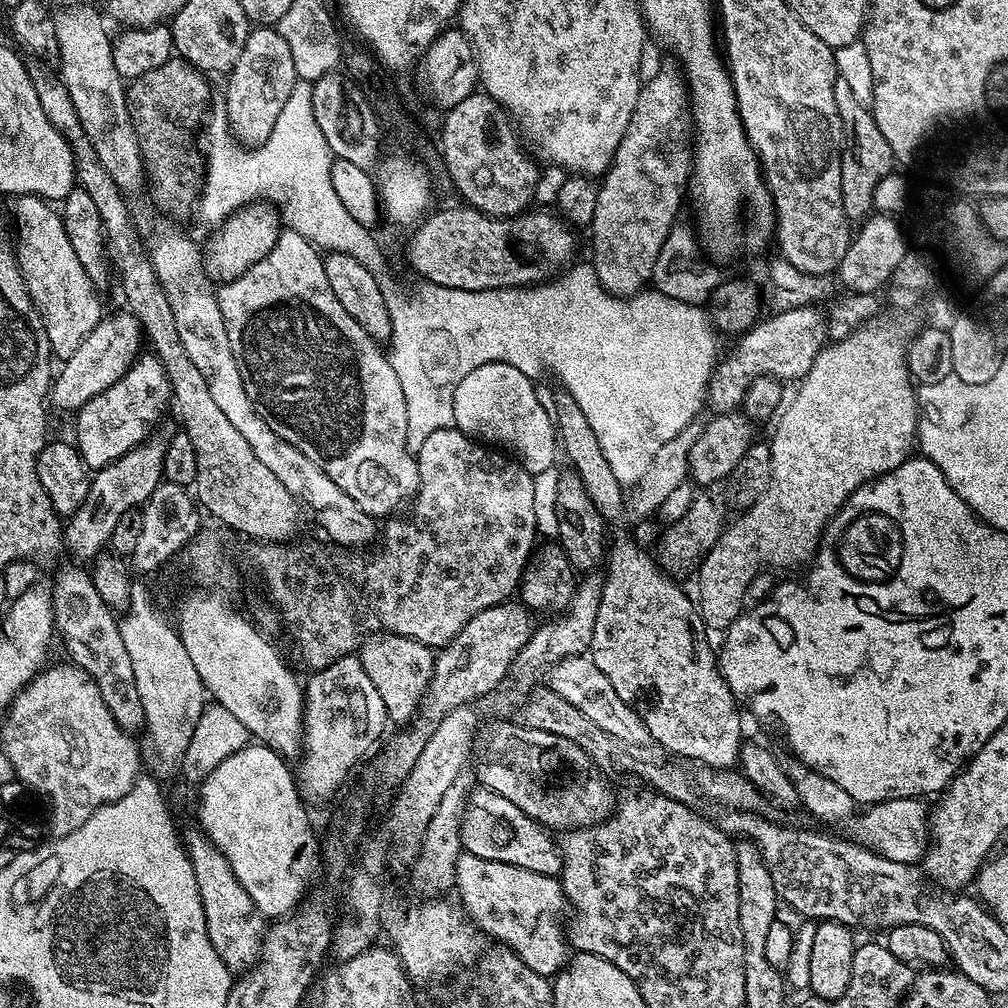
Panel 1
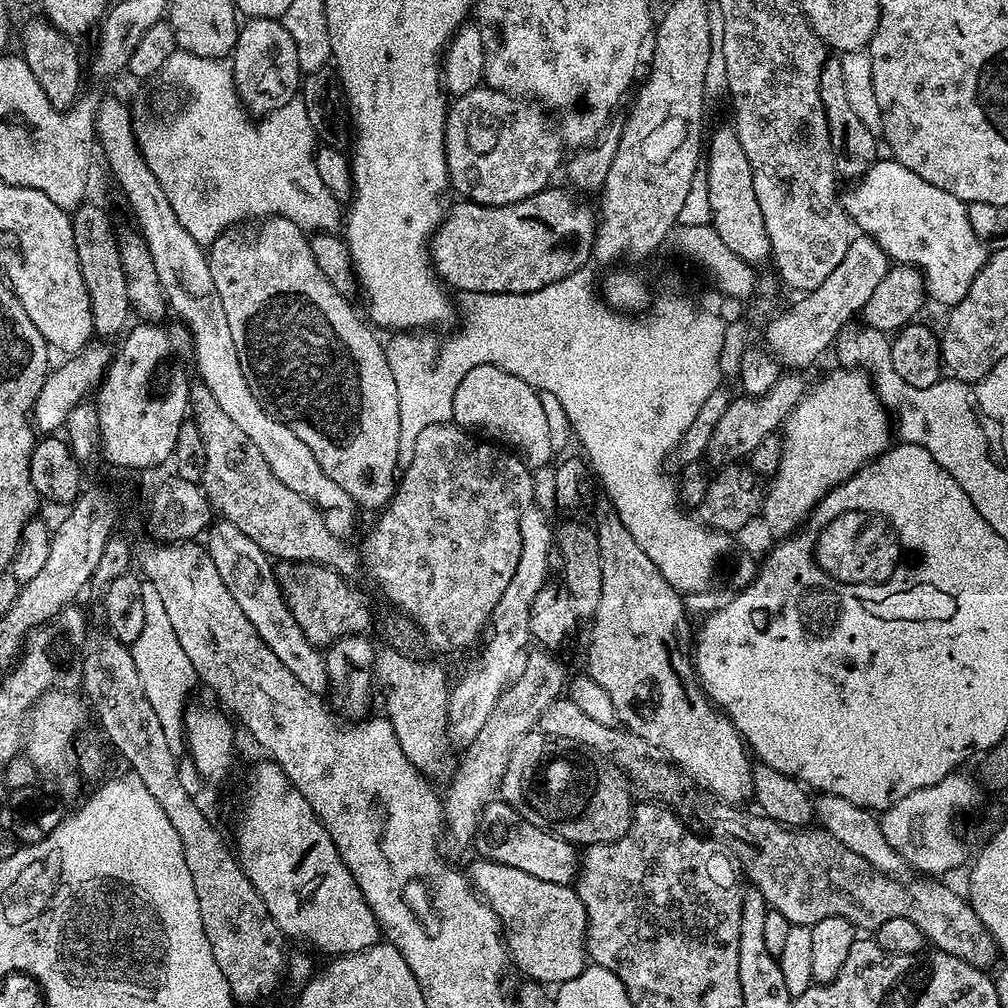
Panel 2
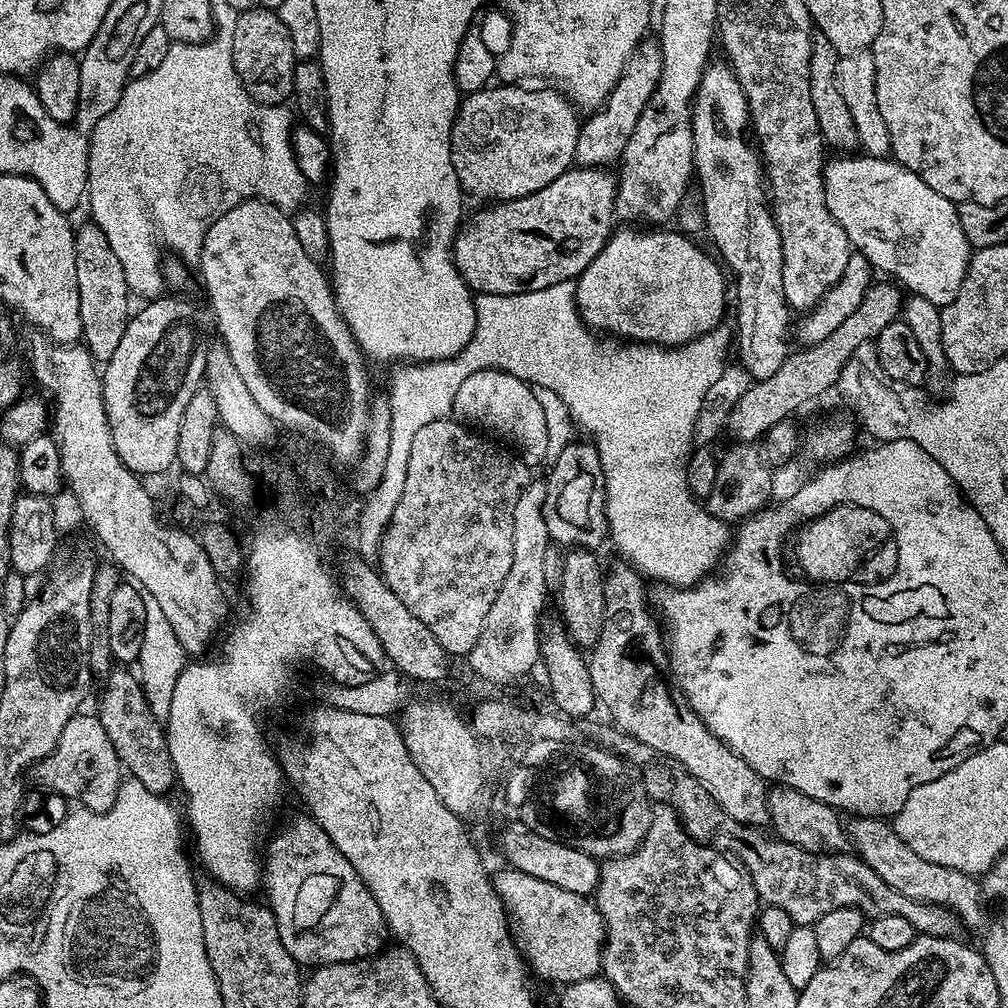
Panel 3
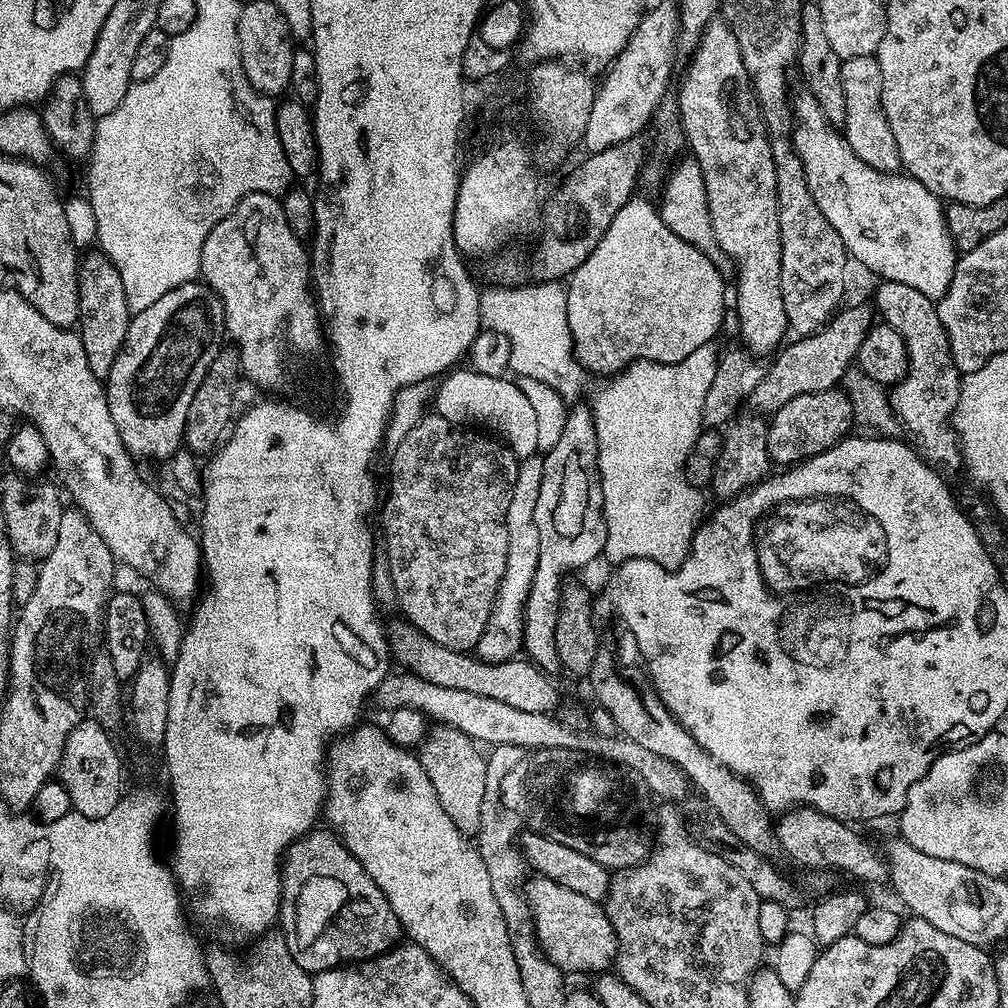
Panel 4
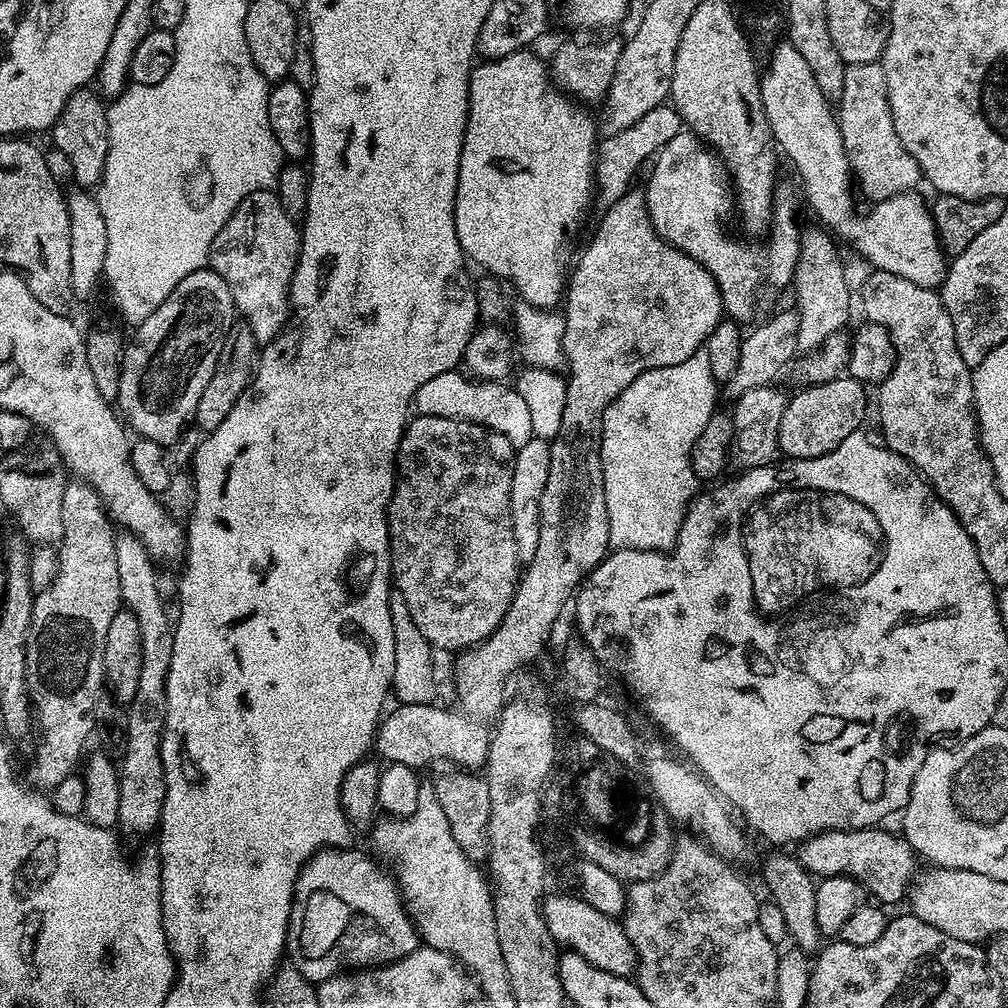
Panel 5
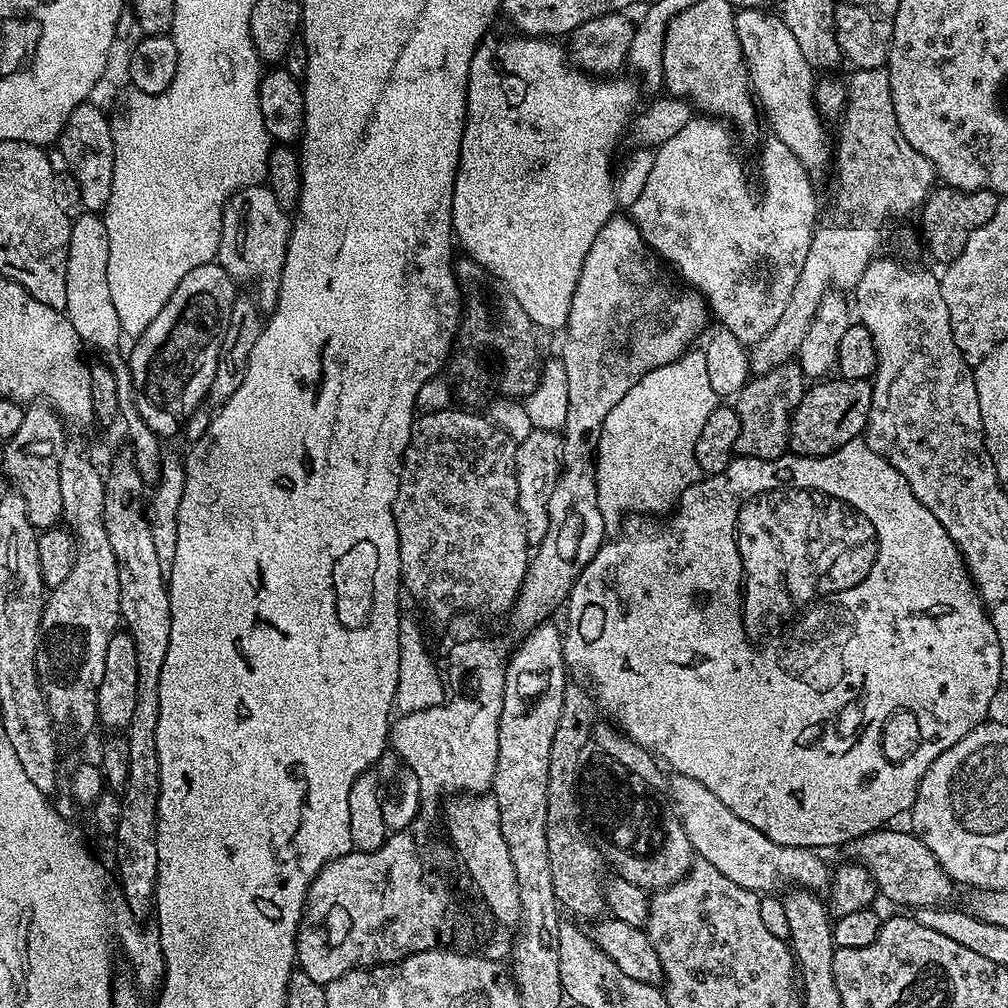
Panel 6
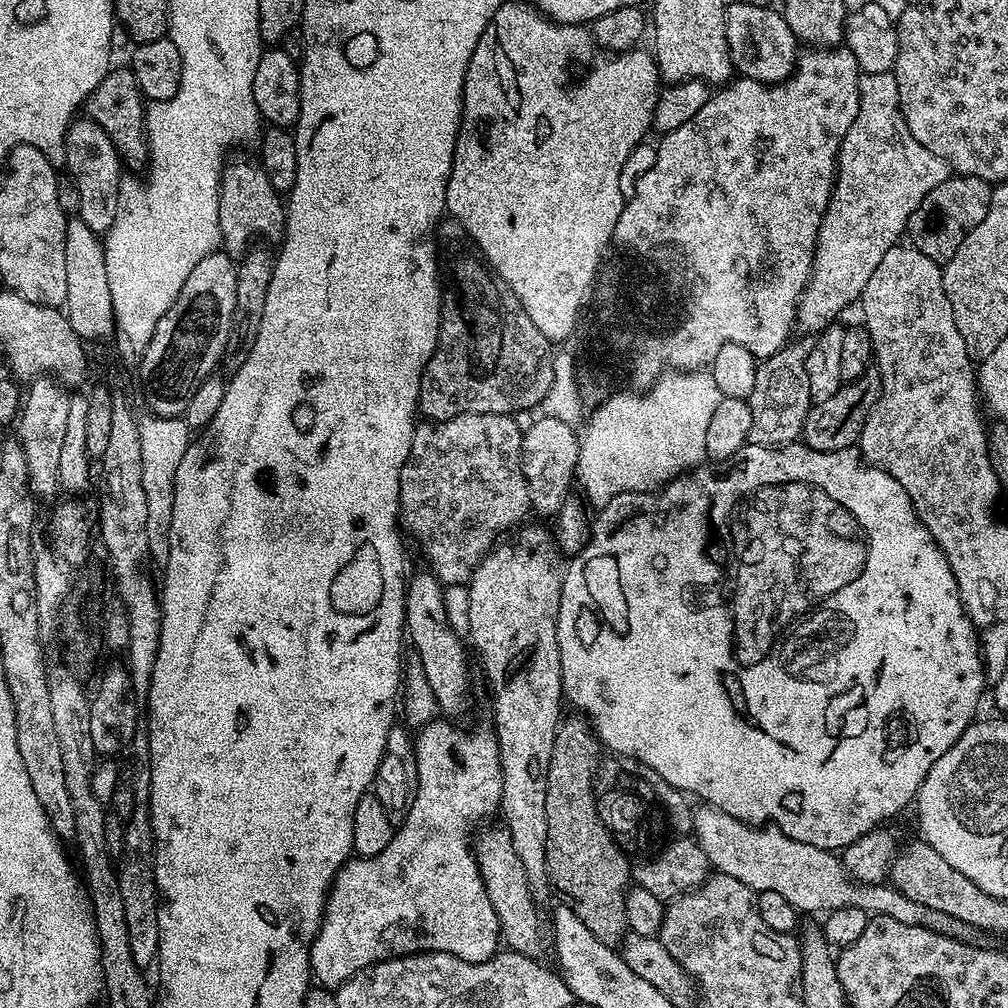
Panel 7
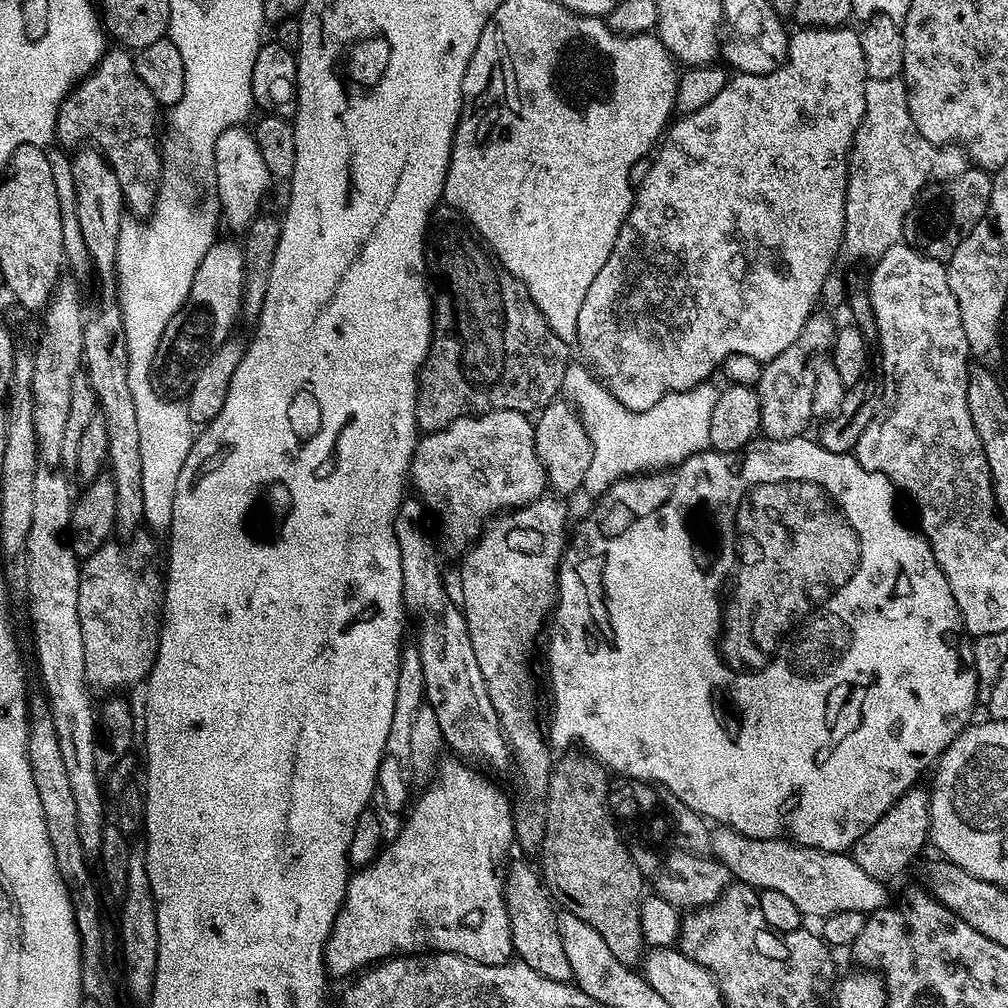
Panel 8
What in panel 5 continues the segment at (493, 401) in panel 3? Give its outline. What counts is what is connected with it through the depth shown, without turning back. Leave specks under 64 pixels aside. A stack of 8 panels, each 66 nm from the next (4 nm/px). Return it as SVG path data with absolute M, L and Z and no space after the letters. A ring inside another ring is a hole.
M460 370L438 374L430 378L430 382L422 382L422 386L418 386L416 396L412 400L412 407L417 416L454 418L471 424L481 424L483 428L489 428L506 437L513 449L526 446L526 442L534 439L529 407L526 406L525 399L516 392L515 387L504 382L481 382L478 379L469 378Z

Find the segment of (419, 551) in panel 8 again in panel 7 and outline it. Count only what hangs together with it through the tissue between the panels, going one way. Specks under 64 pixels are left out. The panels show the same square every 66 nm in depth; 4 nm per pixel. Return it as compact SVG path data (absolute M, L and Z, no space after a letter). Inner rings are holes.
M430 570L407 577L404 590L404 623L406 636L416 647L414 656L420 660L426 679L437 699L439 711L448 718L460 718L468 708L468 652L465 641L448 621L448 604L444 601L445 585Z

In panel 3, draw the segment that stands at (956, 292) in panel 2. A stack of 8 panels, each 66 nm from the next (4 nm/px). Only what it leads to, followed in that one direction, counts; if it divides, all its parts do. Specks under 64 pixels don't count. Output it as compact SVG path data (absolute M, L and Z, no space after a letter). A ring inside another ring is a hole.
M840 154L832 159L824 166L826 210L830 210L830 214L834 214L834 222L846 230L849 245L866 257L877 273L885 272L888 275L885 277L891 278L897 285L905 289L908 287L911 295L926 298L926 302L938 309L954 302L974 251L962 234L956 205L942 198L942 194L930 190L918 174L906 170L895 159L867 154Z

